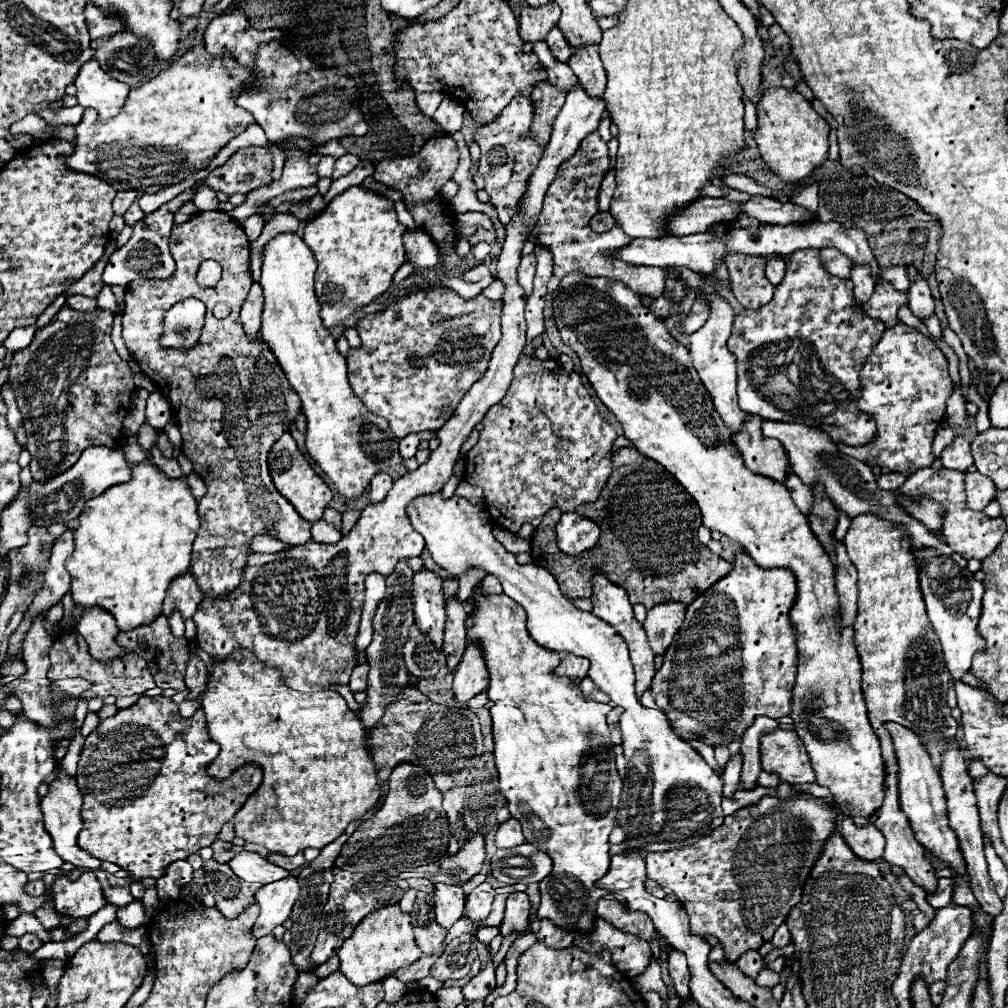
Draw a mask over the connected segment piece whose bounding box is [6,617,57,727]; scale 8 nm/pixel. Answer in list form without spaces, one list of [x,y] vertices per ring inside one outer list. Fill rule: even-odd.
[[[37,617],[25,635],[23,643],[23,663],[25,663],[25,673],[6,684],[13,693],[21,699],[23,703],[23,713],[29,721],[33,721],[39,727],[55,727],[57,725],[57,713],[53,709],[53,693],[51,693],[51,681],[47,679],[47,671],[51,667],[49,663],[49,649],[53,645],[53,639],[43,627],[43,617]]]

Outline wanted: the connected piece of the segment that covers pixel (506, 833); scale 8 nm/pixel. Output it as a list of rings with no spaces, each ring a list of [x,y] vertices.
[[[509,819],[501,823],[495,835],[495,843],[499,849],[509,849],[509,847],[517,847],[525,843],[525,837],[521,833],[521,823],[517,819]]]

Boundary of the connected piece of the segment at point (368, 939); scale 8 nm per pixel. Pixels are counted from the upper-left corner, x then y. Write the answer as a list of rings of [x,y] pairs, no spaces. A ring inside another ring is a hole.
[[[387,905],[373,915],[367,915],[363,923],[359,923],[349,939],[339,949],[341,967],[339,971],[357,987],[383,981],[385,977],[393,975],[401,967],[413,965],[421,957],[421,949],[413,939],[413,925],[411,917],[399,909],[399,905]]]

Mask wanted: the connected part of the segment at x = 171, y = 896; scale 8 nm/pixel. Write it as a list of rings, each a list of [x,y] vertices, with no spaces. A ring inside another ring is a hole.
[[[175,861],[167,867],[167,875],[157,879],[157,895],[161,901],[175,901],[181,889],[193,879],[193,867],[189,861]]]

